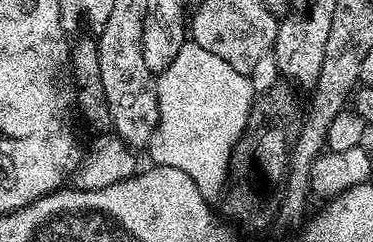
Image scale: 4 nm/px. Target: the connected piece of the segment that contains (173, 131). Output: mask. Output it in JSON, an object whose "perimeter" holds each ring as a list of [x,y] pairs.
{"perimeter":[[[188,40],[156,81],[159,120],[146,146],[151,161],[155,165],[182,170],[182,174],[188,174],[188,168],[196,172],[196,164],[225,164],[228,167],[233,146],[248,124],[249,111],[256,97],[249,77],[210,50]]]}

